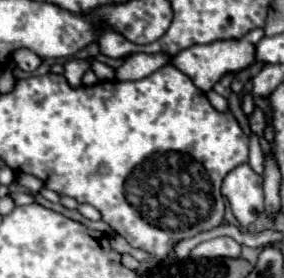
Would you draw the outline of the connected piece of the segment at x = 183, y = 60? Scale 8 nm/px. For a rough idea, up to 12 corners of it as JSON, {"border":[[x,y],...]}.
{"border":[[253,29],[241,39],[193,45],[173,55],[201,91],[255,61]]}

